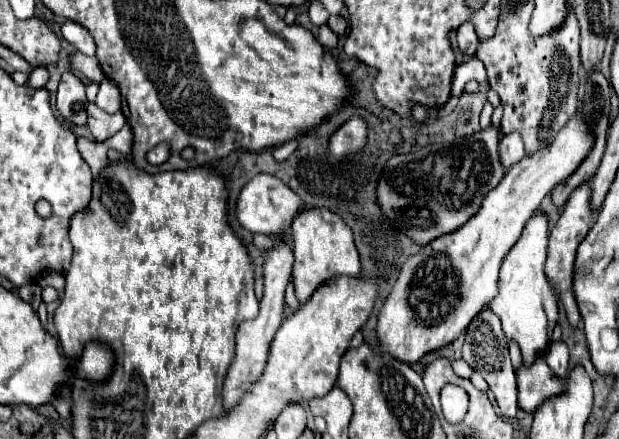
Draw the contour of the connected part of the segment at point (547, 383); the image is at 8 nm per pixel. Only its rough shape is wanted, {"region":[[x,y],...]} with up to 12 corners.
{"region":[[543,358],[521,364],[517,402],[525,412],[561,394],[561,380]]}

